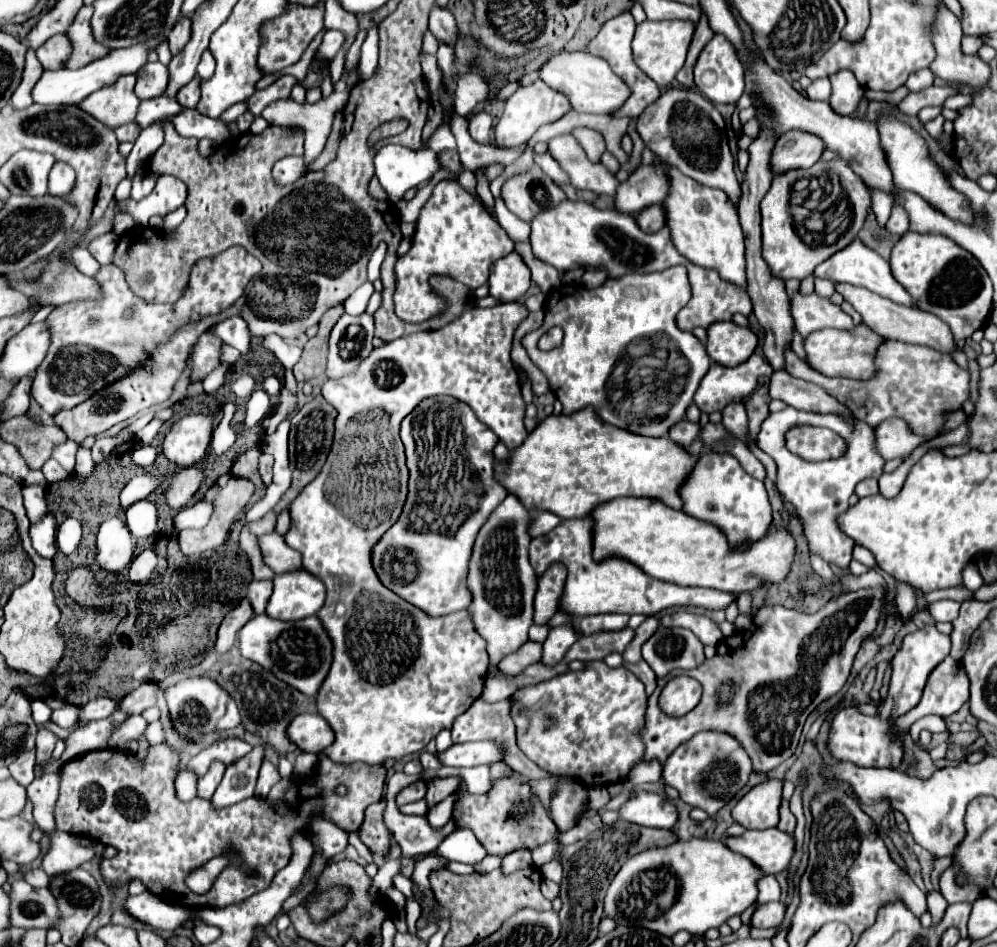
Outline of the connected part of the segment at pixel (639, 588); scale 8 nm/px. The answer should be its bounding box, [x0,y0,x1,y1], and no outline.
[530,516,738,618]

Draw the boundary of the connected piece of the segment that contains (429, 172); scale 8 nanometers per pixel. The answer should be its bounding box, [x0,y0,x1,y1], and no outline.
[374,144,440,204]

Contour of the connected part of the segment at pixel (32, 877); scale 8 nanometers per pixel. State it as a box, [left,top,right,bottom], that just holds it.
[24,870,50,888]

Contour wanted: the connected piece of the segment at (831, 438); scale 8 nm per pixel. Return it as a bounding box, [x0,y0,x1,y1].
[786,426,846,462]

